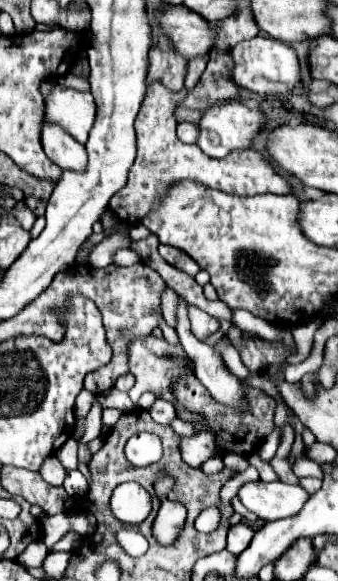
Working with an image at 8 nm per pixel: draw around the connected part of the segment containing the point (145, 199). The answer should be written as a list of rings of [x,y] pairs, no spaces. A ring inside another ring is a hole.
[[[155,83],[141,105],[136,117],[134,127],[136,132],[137,155],[129,171],[125,187],[119,190],[109,202],[109,209],[115,216],[129,225],[139,221],[149,213],[153,201],[163,193],[171,183],[193,179],[207,187],[221,189],[225,193],[251,197],[259,193],[277,193],[285,195],[289,193],[289,185],[285,179],[281,179],[269,161],[265,161],[257,151],[253,149],[237,149],[231,151],[223,159],[211,159],[207,157],[197,145],[185,145],[175,135],[175,105],[179,99],[185,97],[185,89],[179,93],[167,91],[163,85]]]

